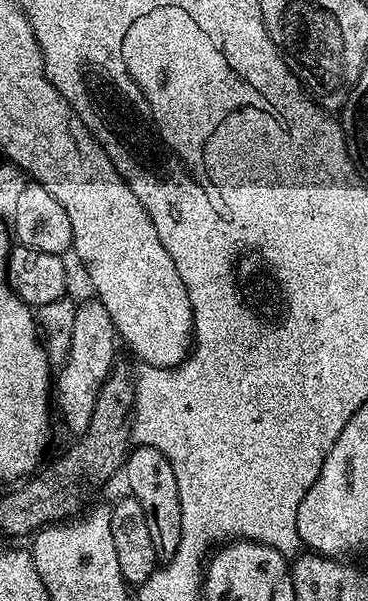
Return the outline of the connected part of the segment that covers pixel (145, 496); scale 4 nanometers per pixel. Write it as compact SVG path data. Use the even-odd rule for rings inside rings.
M137 446L130 449L129 459L125 462L123 479L129 485L128 493L143 504L147 512L147 525L151 528L151 541L155 544L158 559L173 558L181 539L181 509L179 508L179 484L175 484L175 472L163 452L154 446Z

